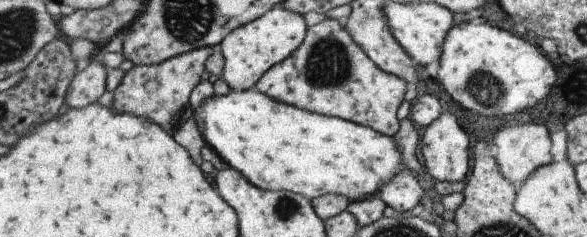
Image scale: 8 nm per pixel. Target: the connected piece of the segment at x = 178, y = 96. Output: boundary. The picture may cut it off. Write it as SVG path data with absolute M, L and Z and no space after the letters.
M204 47L169 58L160 64L133 66L125 72L121 83L113 92L111 114L143 116L172 134L181 122L173 122L173 116L188 106L188 97L193 86L204 78L204 64L213 54L213 47Z

